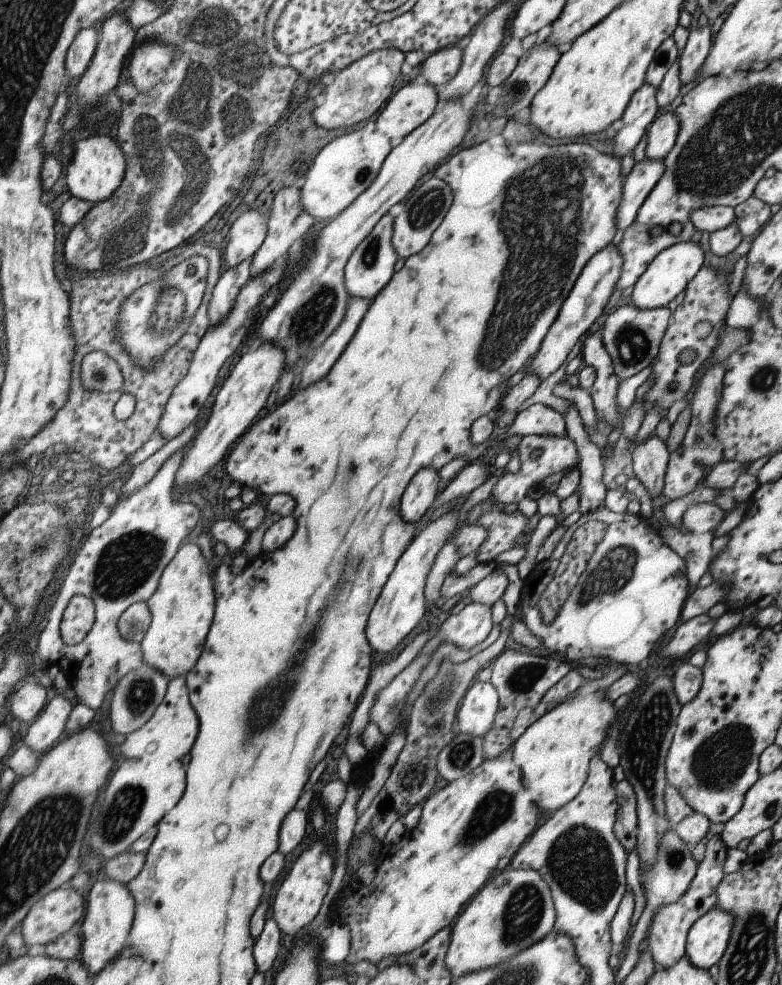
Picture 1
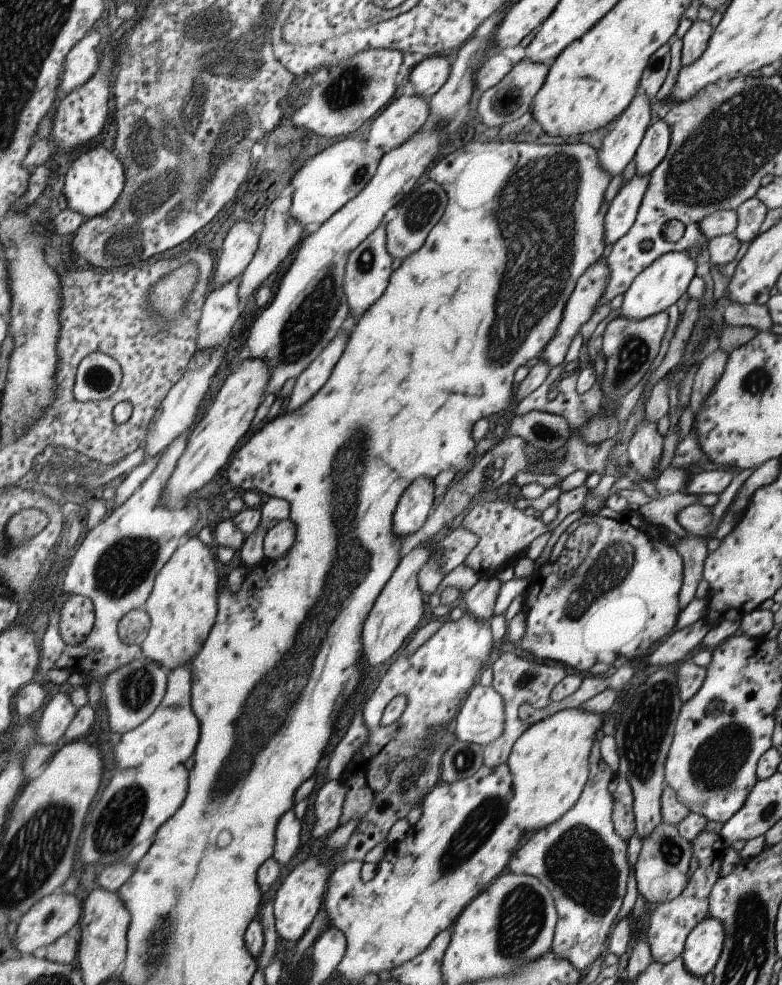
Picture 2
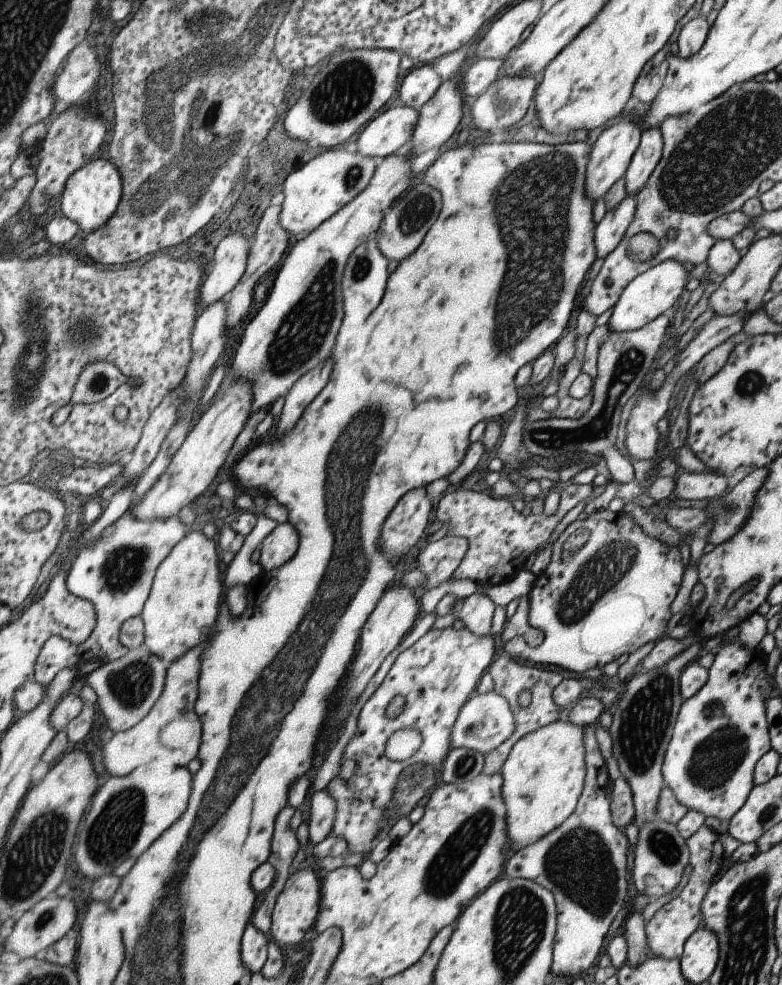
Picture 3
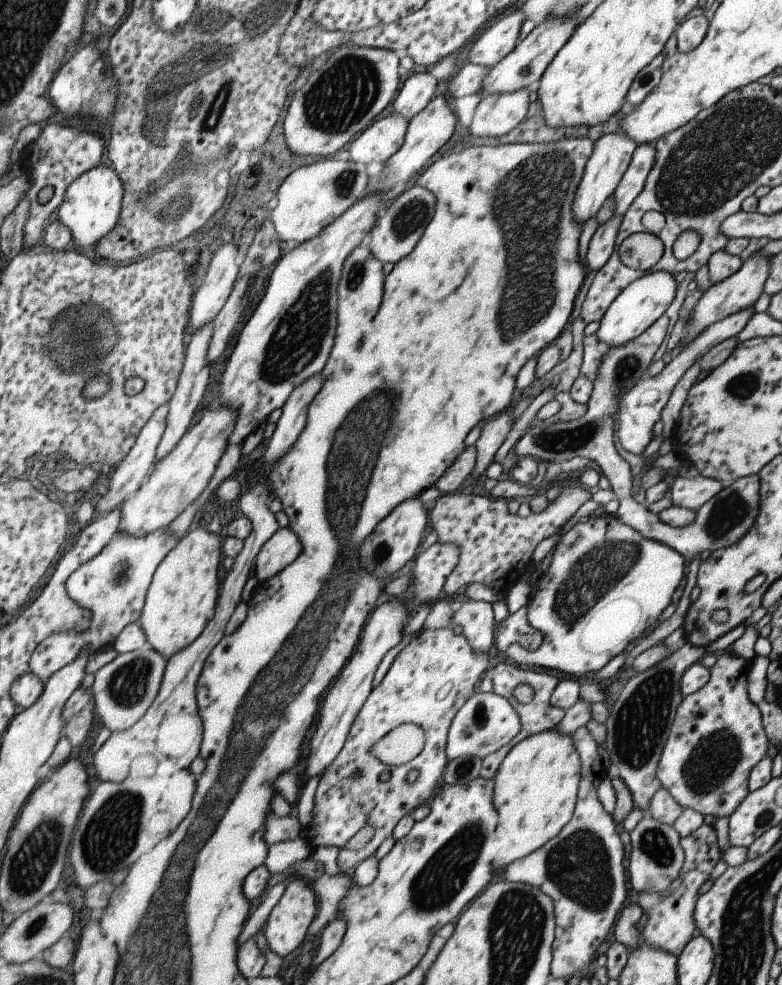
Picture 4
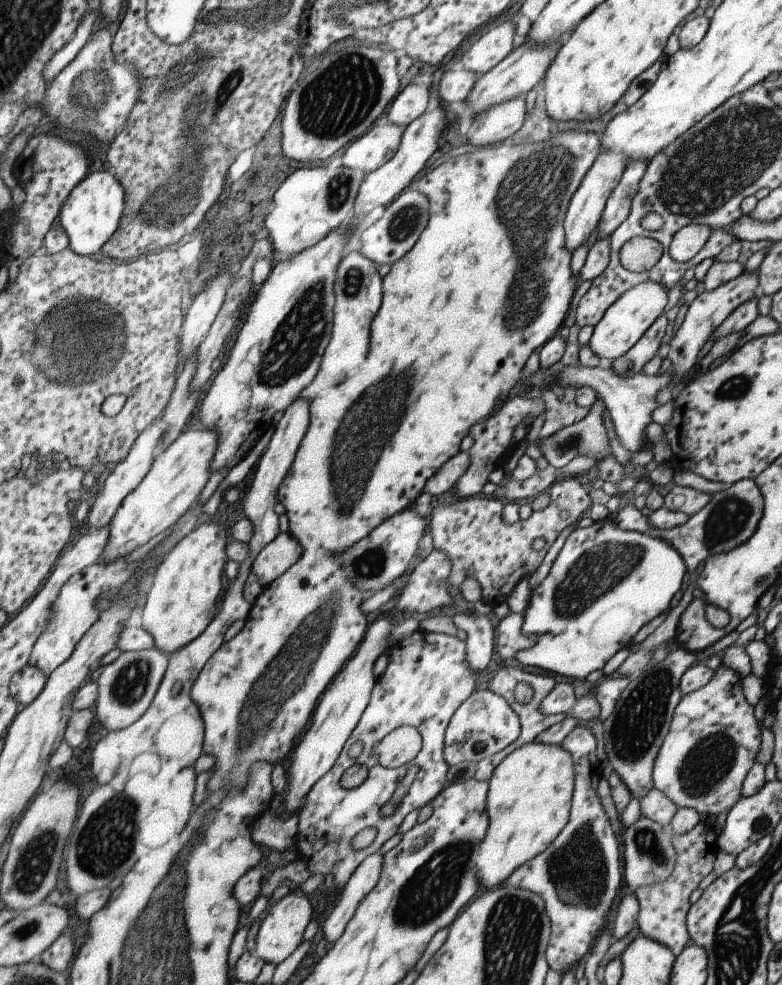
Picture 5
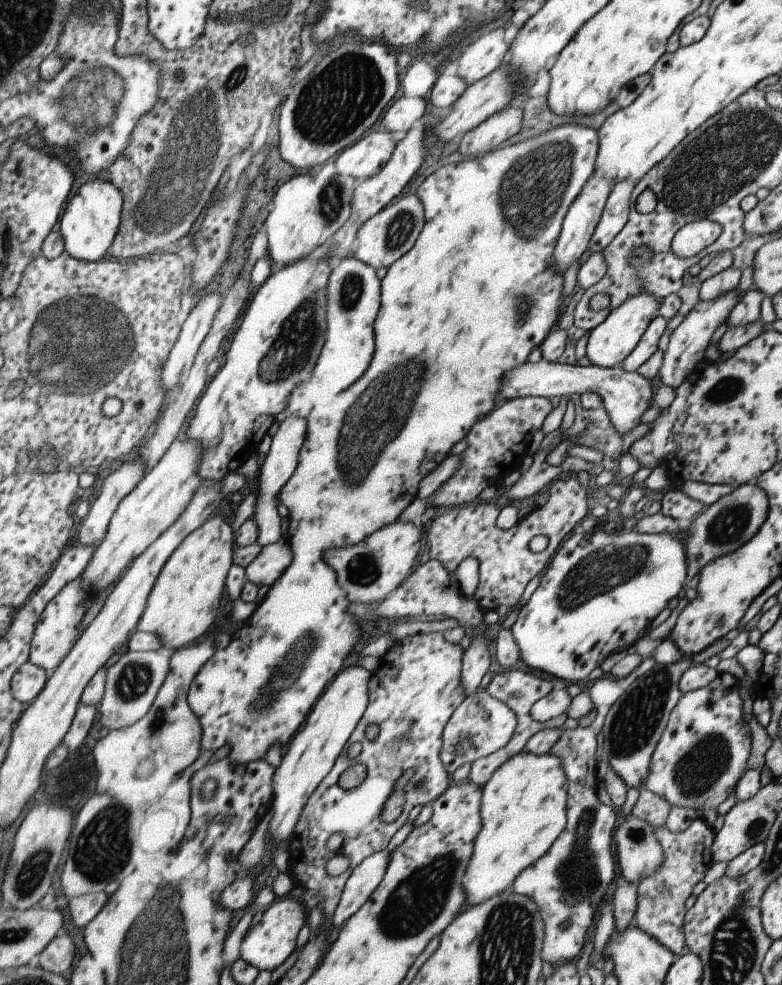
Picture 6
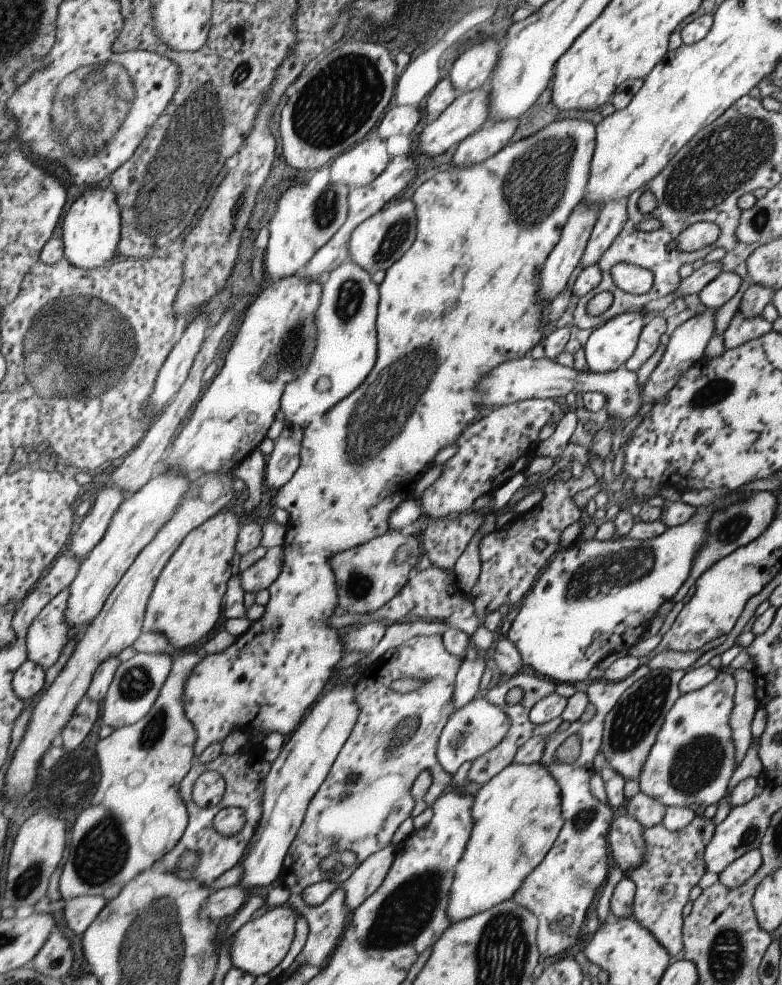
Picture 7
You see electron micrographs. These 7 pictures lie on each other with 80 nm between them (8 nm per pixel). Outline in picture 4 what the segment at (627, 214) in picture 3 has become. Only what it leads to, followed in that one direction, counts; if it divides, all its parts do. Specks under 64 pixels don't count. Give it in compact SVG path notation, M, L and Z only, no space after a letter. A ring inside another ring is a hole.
M613 215L602 224L597 225L589 242L585 255L587 271L599 270L616 248L615 237L622 221L621 215Z

